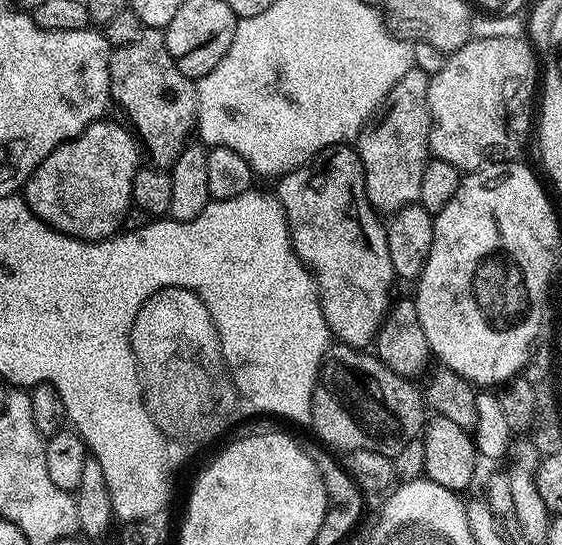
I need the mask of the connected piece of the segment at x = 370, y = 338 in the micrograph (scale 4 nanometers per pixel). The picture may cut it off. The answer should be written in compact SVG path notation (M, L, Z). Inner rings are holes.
M349 145L324 147L304 167L288 171L286 175L280 176L276 183L275 196L285 210L293 252L309 268L309 273L317 284L325 324L329 327L332 338L342 339L340 342L344 346L354 349L368 348L368 343L370 346L376 340L377 333L391 310L389 294L393 291L395 274L391 253L387 253L386 224L382 216L373 210L367 197L365 174L359 153Z

